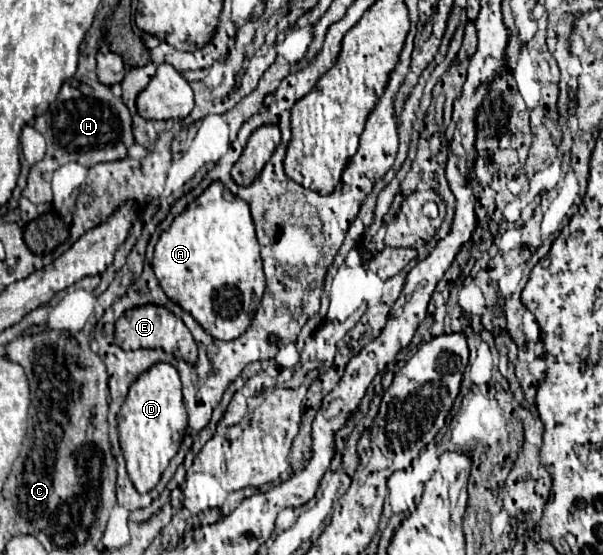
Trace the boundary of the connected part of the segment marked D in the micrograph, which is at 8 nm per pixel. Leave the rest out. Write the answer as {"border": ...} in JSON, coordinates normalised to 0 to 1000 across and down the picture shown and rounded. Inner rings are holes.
{"border":[[[257,654],[217,690],[194,748],[194,769],[211,852],[224,881],[231,888],[244,888],[264,870],[267,852],[294,816],[310,769],[307,730],[300,719],[300,683],[287,658]]]}

